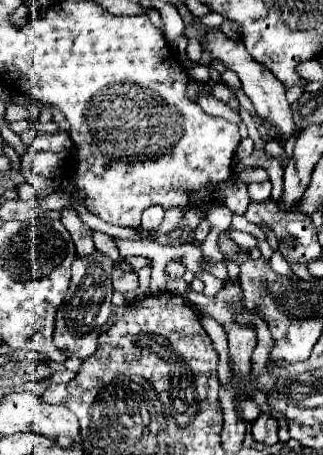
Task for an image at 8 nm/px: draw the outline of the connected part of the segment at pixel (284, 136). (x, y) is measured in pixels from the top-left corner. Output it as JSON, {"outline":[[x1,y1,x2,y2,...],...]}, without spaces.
{"outline":[[203,27,203,31,209,31,209,33,205,33,205,43,203,43,203,47,207,47,207,49,213,53,215,59,223,61,223,65,225,65,227,69,231,69,231,71,235,71,235,73,239,75,241,85,243,85,243,91,245,91,245,95,253,101,255,111,257,111,263,119,267,119,271,125,275,125,275,129,277,129,279,135,281,135,281,141,279,141,279,143,281,143,281,147,285,147,287,139,289,139,289,137,293,135,293,131,297,129,297,125,293,123,293,115,291,115,289,103,287,103,287,99,285,99,285,85,283,85,273,73,269,73,267,67,259,65,259,63,247,53,247,49,243,49,243,43,241,43,239,39,229,39,229,37,227,37,223,31,219,31,219,29]]}

